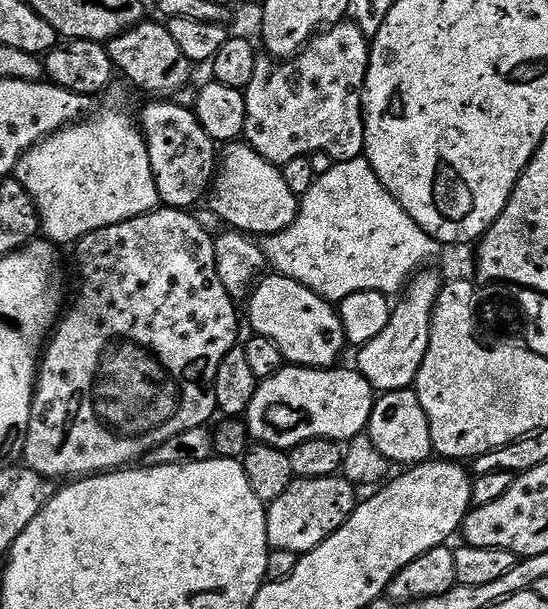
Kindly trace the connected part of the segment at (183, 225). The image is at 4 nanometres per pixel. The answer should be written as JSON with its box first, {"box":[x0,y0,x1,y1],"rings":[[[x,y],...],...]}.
{"box":[24,205,239,478],"rings":[[[162,205],[147,215],[96,229],[78,240],[78,296],[61,316],[41,356],[24,444],[25,466],[44,478],[55,478],[54,435],[61,431],[64,438],[78,443],[75,451],[70,447],[62,451],[66,459],[74,455],[74,471],[78,477],[125,468],[135,462],[133,459],[137,455],[155,450],[151,443],[126,441],[126,433],[140,433],[154,423],[164,427],[170,421],[170,415],[166,417],[168,409],[154,409],[168,405],[166,397],[170,395],[170,389],[164,389],[168,383],[164,383],[162,361],[156,359],[158,353],[180,383],[184,383],[186,399],[176,421],[158,431],[154,437],[163,443],[172,437],[172,433],[207,426],[211,422],[209,419],[216,415],[218,406],[212,381],[212,341],[218,341],[218,353],[228,354],[235,347],[239,342],[238,311],[234,308],[237,307],[236,300],[230,296],[228,289],[224,289],[224,285],[220,285],[211,232],[205,231],[197,218],[190,214],[186,209]]]}

